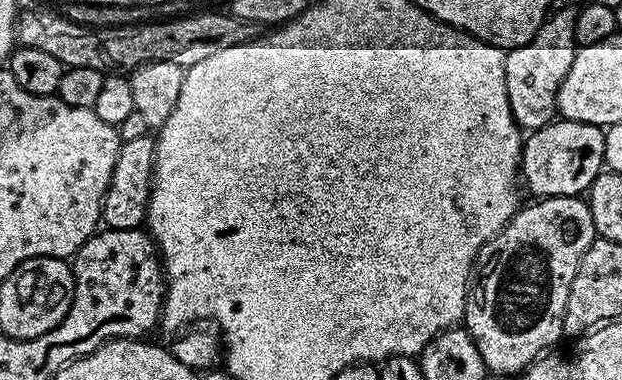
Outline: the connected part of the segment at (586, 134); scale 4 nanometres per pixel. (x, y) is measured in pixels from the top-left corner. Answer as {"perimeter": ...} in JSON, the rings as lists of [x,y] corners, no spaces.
{"perimeter":[[[555,119],[533,130],[521,146],[520,177],[531,198],[576,197],[585,194],[606,164],[606,129],[592,123]]]}

